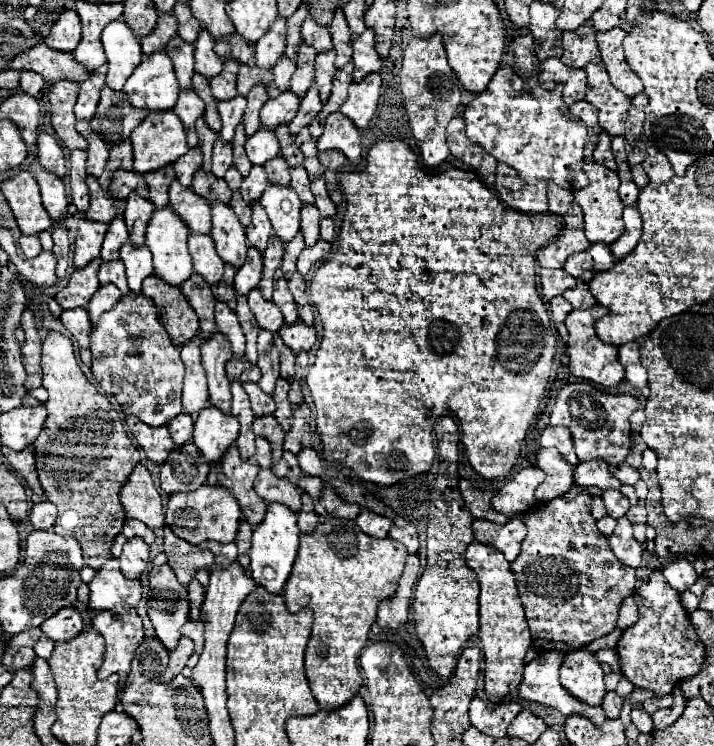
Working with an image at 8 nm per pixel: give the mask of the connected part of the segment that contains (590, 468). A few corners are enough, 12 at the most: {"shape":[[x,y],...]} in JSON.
{"shape":[[603,460],[581,462],[575,484],[601,490],[621,488]]}

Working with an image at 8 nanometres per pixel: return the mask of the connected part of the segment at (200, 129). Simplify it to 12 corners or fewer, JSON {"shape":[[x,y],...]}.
{"shape":[[203,116],[195,122],[203,168],[211,170],[215,132]]}

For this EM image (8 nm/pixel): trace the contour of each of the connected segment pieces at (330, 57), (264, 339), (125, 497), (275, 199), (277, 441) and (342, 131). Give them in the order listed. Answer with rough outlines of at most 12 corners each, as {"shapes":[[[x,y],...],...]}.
{"shapes":[[[333,50],[317,54],[315,86],[327,102],[335,68]],[[269,330],[259,332],[259,386],[273,394],[279,352]],[[137,464],[121,488],[127,518],[165,526],[161,496]],[[269,184],[259,202],[289,242],[303,206],[291,186]],[[255,416],[253,432],[271,442],[273,462],[283,454],[285,432],[275,416]],[[341,112],[329,114],[317,148],[361,162],[361,132]]]}

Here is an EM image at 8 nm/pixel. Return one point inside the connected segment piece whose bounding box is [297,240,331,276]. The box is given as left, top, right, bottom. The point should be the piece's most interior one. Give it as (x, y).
(321, 250)

